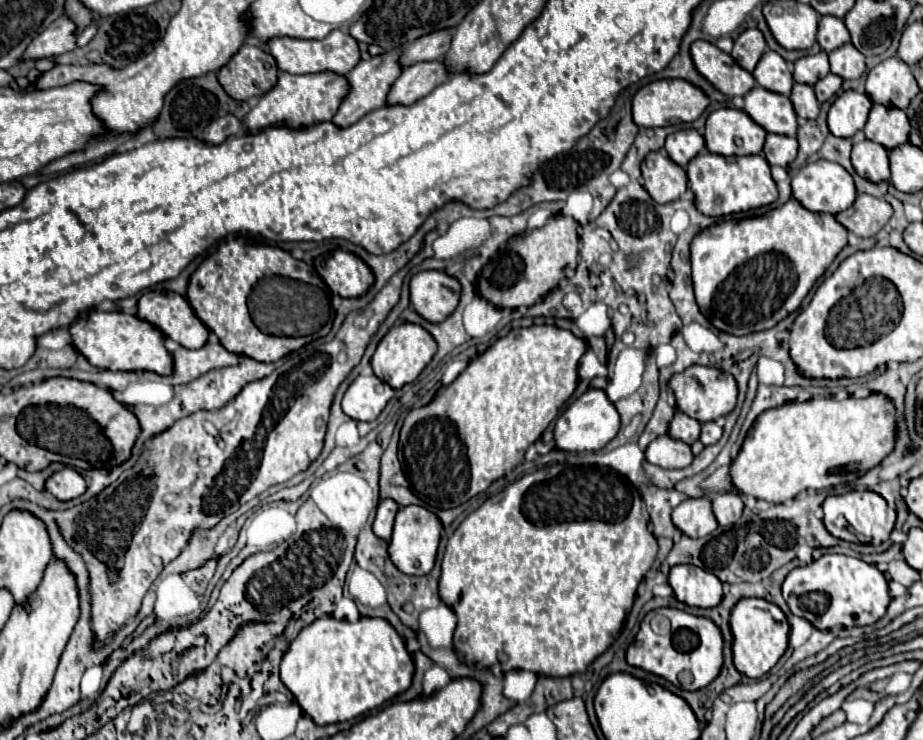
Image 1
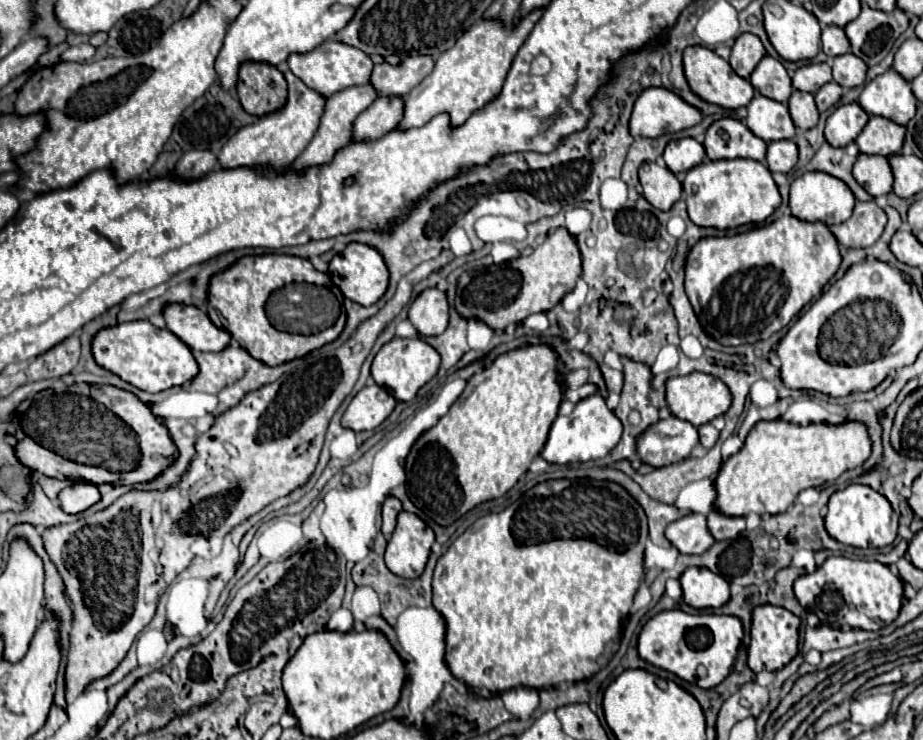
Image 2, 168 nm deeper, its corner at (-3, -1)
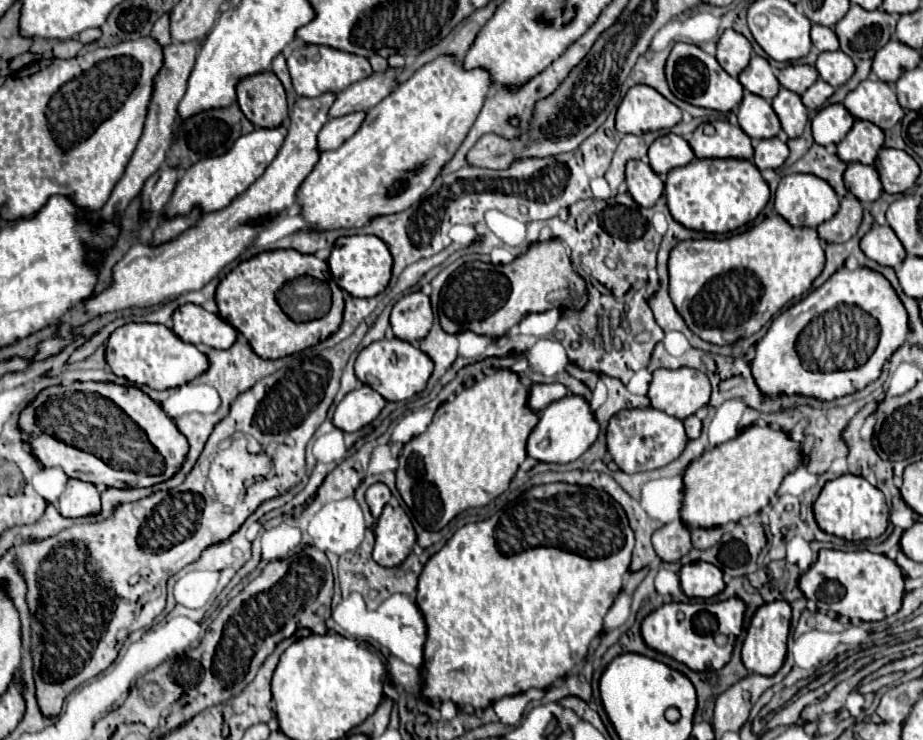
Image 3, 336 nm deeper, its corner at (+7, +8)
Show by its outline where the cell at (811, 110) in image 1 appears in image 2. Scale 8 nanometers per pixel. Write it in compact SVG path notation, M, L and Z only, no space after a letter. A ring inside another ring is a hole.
M797 89L793 91L793 95L789 97L789 113L793 123L801 129L811 129L819 121L815 99L811 93L805 93L805 91L797 91Z

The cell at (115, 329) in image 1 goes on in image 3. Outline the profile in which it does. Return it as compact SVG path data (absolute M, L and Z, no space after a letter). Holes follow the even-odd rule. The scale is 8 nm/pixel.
M131 322L117 328L107 342L105 358L117 376L127 378L133 384L149 386L155 390L183 386L195 380L197 376L205 374L209 368L207 354L197 350L197 346L183 342L163 324L147 324L147 322L145 324Z

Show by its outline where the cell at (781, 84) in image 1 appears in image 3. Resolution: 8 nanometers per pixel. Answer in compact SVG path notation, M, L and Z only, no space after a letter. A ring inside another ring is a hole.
M761 56L751 58L749 66L739 74L739 82L743 84L745 90L749 90L751 94L757 94L765 100L773 100L781 88L781 84L777 82L777 78L773 74L773 68Z

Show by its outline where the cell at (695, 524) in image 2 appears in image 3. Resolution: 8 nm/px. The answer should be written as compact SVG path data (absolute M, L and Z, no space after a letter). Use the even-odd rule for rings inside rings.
M681 520L671 522L653 534L653 548L663 562L679 562L679 558L691 550L689 530Z

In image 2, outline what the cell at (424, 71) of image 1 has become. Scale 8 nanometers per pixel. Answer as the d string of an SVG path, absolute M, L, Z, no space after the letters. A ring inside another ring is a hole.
M379 97L359 119L353 127L353 141L375 141L387 131L395 129L397 123L403 119L405 97Z

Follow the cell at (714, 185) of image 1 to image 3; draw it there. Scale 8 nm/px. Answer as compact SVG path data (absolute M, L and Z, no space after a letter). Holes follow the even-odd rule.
M695 160L667 174L665 198L671 216L685 228L725 234L759 216L769 202L769 186L749 160Z

